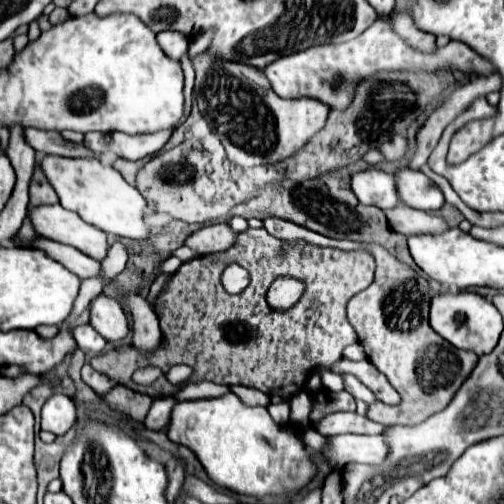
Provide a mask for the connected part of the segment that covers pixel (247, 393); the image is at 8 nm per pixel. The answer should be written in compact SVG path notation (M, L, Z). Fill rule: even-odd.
M231 386L230 388L231 392L237 394L248 406L268 406L270 403L270 397L255 388L247 386Z

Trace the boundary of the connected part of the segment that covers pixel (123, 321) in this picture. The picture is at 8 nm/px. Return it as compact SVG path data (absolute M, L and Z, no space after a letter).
M99 294L91 304L91 326L107 342L121 342L131 332L129 318L121 304L105 294Z

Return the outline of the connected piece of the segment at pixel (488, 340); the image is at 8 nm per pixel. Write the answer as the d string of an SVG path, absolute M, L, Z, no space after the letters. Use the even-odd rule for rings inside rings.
M459 292L459 294L439 294L431 300L431 314L429 314L431 328L437 330L447 342L451 342L459 350L471 350L477 356L489 354L503 332L503 316L487 298L475 292Z

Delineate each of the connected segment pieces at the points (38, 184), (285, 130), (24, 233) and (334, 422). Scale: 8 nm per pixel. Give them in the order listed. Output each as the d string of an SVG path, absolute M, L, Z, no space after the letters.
M37 154L37 168L35 174L31 178L31 186L29 186L29 206L37 208L43 204L59 204L59 196L55 192L55 188L49 184L47 176L43 174L39 162L43 160L45 154Z
M209 54L193 60L195 66L195 98L201 116L219 136L231 164L253 168L261 164L277 164L301 150L319 130L323 130L329 110L313 98L285 100L277 96L261 70L239 66L237 62L213 62Z
M27 216L27 218L23 220L23 226L19 228L19 232L17 232L17 236L15 236L15 246L23 248L23 246L27 246L29 242L33 242L35 238L37 238L37 232L35 232L35 228L33 228L31 218Z
M333 412L315 422L315 430L323 436L337 434L383 434L387 426L373 422L357 412Z

